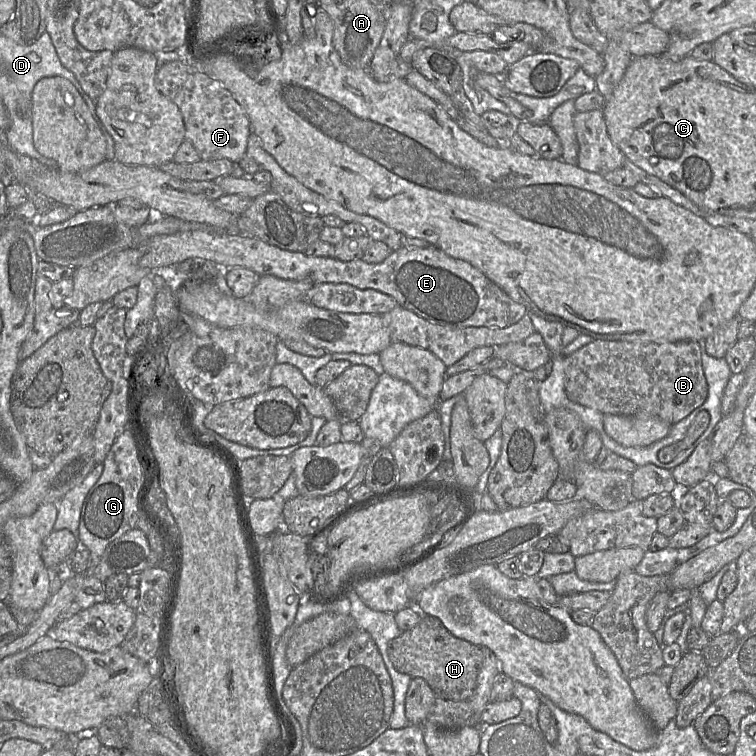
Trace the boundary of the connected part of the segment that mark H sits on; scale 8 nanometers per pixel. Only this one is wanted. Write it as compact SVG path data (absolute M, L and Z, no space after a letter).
M423 615L415 627L389 642L388 655L398 672L424 679L437 698L452 701L468 701L472 697L483 662L481 647L453 636L438 618L427 615Z

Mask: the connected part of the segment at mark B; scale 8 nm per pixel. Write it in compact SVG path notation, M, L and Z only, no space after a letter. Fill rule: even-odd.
M594 339L574 353L563 356L565 393L569 400L600 411L602 414L633 416L647 414L670 425L688 416L706 400L705 379L699 341L684 340L670 343L647 341L609 341Z

